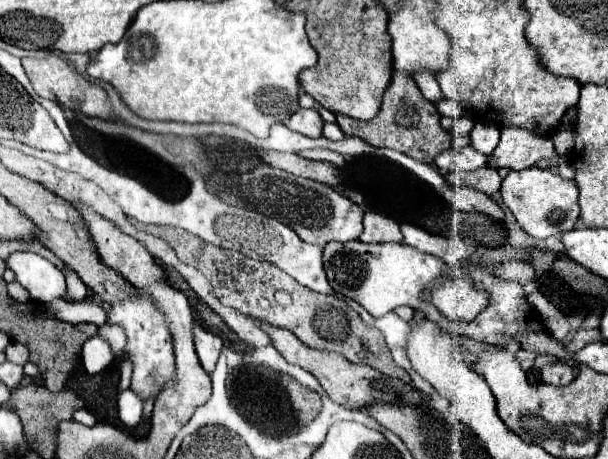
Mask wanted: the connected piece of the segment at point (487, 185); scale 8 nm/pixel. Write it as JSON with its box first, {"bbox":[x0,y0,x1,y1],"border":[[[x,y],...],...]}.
{"bbox":[443,166,501,196],"border":[[[483,166],[473,172],[447,172],[447,174],[443,174],[443,178],[453,186],[469,186],[469,188],[481,190],[489,196],[499,192],[499,186],[501,186],[501,178],[499,178],[497,170],[491,166]]]}

